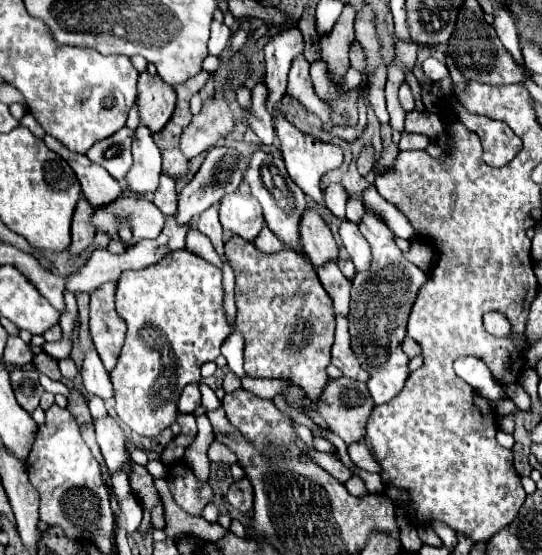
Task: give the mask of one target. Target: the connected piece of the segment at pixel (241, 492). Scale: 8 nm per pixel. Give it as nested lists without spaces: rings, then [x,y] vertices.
[[[244,475],[240,481],[234,481],[226,493],[226,501],[236,507],[242,513],[250,513],[252,509],[252,501],[254,501],[254,493],[252,493],[252,485],[248,481],[248,477]]]

